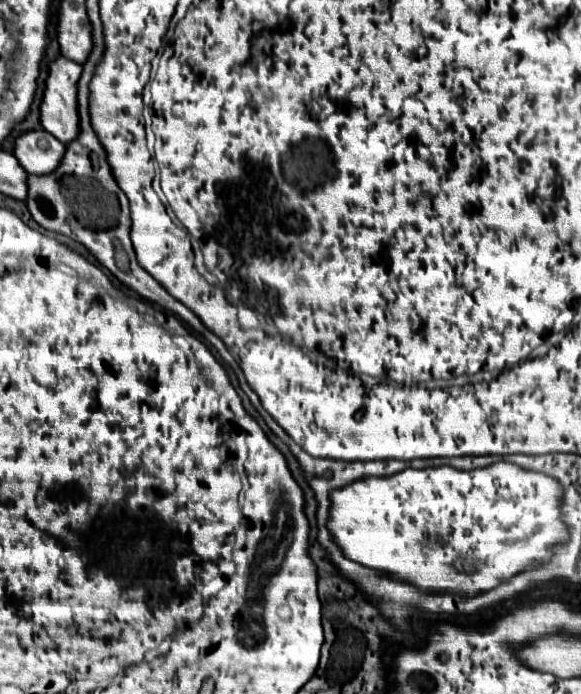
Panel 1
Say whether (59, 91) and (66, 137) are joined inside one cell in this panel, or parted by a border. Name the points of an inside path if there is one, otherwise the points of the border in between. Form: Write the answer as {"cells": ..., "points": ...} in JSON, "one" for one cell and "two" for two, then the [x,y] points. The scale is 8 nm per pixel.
{"cells":"one","points":[[65,95],[70,108],[67,136]]}

